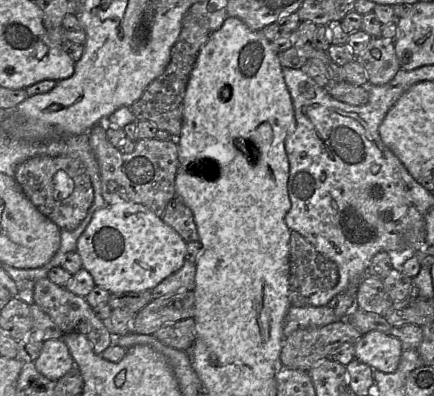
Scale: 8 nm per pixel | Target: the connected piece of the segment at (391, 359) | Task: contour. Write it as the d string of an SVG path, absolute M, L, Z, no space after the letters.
M377 330L367 332L355 343L355 358L384 373L397 370L402 351L398 338Z

